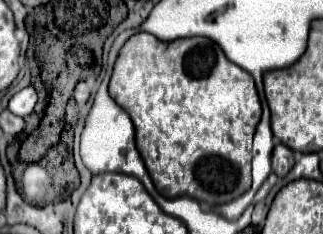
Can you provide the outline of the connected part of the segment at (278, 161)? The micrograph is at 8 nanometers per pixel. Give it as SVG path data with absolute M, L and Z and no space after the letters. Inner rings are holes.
M278 143L278 145L274 147L274 153L272 153L272 171L274 171L278 177L284 177L284 175L292 169L292 165L294 165L292 151L290 151L286 145Z

